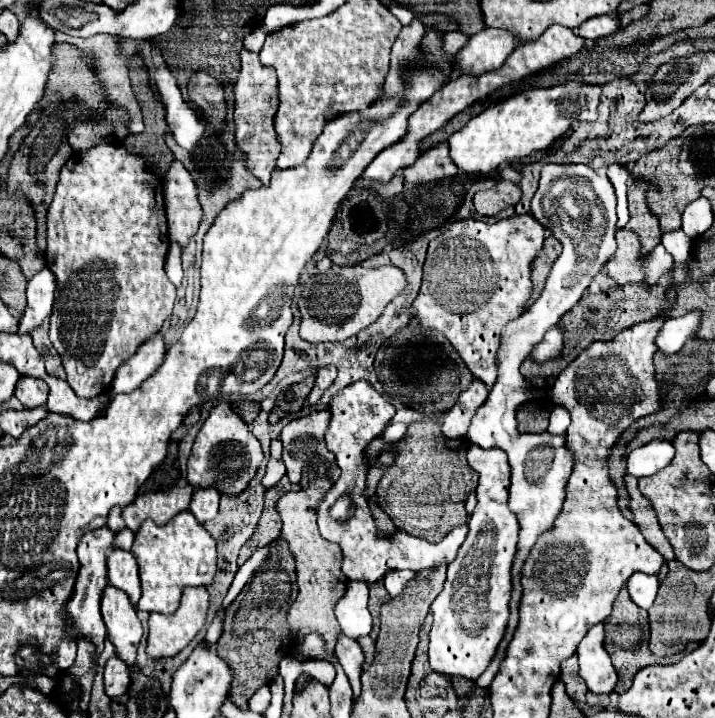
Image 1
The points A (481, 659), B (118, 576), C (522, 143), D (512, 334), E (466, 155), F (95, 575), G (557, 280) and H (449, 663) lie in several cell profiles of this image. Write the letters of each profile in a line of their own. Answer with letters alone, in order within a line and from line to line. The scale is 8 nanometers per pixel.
A H
B
C E
D G
F

